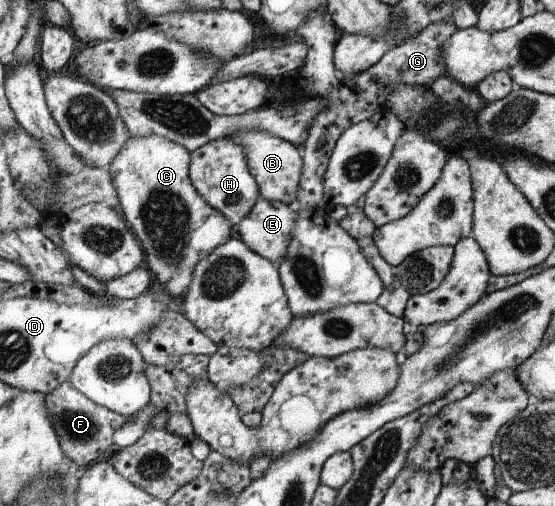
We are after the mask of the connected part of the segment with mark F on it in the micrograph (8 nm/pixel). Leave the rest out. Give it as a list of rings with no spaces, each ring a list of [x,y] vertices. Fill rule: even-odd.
[[[71,381],[64,382],[52,393],[46,394],[48,411],[54,421],[56,433],[66,455],[82,469],[90,463],[94,463],[111,449],[115,443],[116,431],[122,429],[130,416],[120,415],[107,407],[92,401],[87,395],[78,391]]]

